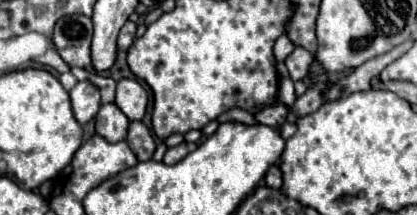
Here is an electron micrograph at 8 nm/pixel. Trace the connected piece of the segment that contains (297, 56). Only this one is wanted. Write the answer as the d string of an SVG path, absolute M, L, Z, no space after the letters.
M299 46L285 60L285 66L289 70L289 76L293 80L303 80L309 74L311 64L313 64L313 54L309 50L305 50L305 48L299 48Z

